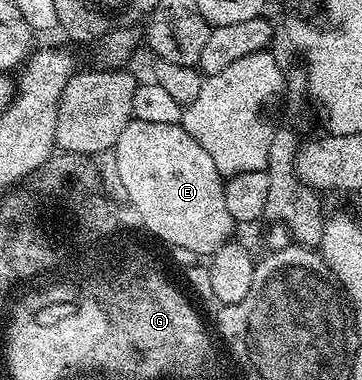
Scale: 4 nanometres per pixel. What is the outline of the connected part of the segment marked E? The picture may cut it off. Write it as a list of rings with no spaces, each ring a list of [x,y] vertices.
[[[133,118],[126,129],[122,129],[122,137],[118,137],[115,155],[119,186],[127,195],[129,204],[141,211],[146,229],[157,236],[162,244],[173,243],[184,251],[193,251],[198,257],[208,257],[208,247],[217,250],[233,238],[234,220],[230,217],[230,209],[226,209],[225,180],[218,173],[210,153],[206,153],[206,149],[202,149],[202,145],[198,145],[190,133],[186,133],[183,125],[159,124]]]

